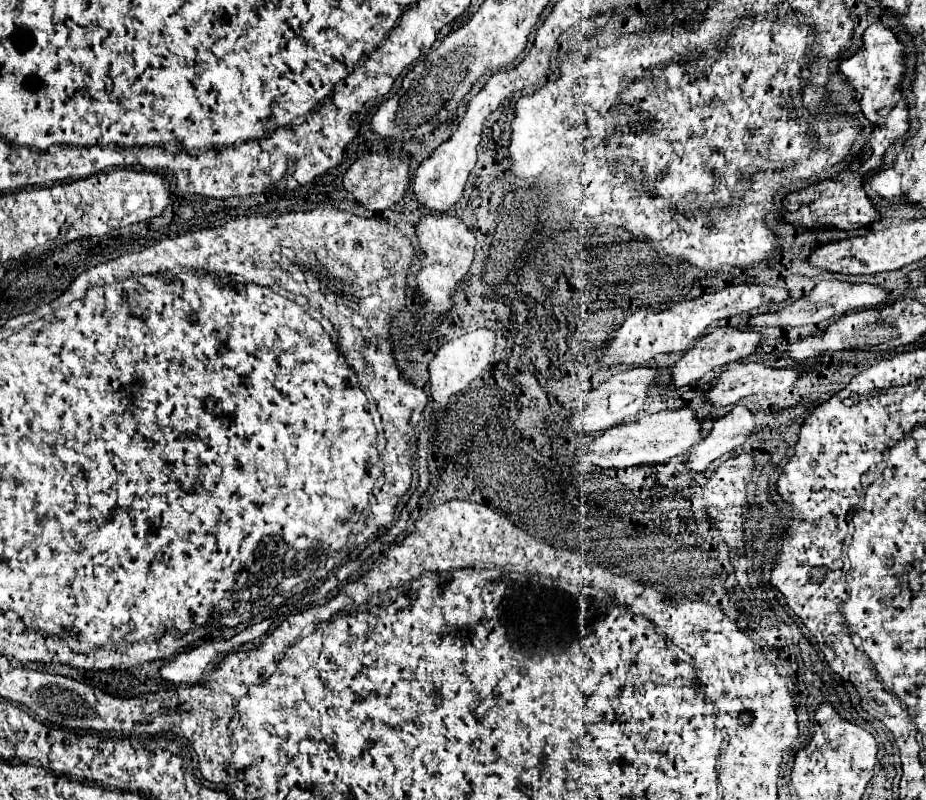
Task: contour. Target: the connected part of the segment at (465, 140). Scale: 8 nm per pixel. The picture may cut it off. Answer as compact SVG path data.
M487 81L485 87L471 99L471 103L467 105L467 113L465 117L459 121L457 131L443 143L439 145L429 159L425 159L419 169L413 175L413 191L417 201L429 209L431 213L445 213L449 211L451 205L455 205L461 197L463 197L463 187L467 181L469 171L475 167L477 161L477 145L481 141L481 131L483 131L483 123L485 119L499 107L501 103L501 83L497 81Z

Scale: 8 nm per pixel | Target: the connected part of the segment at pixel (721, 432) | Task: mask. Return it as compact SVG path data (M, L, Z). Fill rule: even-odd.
M743 405L733 407L726 415L710 416L703 425L703 441L697 441L697 445L693 445L687 453L675 455L663 463L669 465L669 469L691 469L693 473L705 473L710 478L717 465L737 457L734 450L741 447L745 439L753 433L753 419L755 419L755 413Z

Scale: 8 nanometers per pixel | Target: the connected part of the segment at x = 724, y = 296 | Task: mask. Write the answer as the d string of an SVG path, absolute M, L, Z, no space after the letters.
M755 283L751 284L741 284L741 285L729 285L729 287L725 287L725 289L721 289L721 291L717 291L717 293L705 293L705 295L701 295L701 297L697 297L697 299L691 299L691 301L683 301L683 303L677 303L675 307L671 307L671 309L665 309L665 311L659 311L659 313L653 313L653 311L637 311L637 313L633 313L631 317L627 317L627 321L621 325L621 329L615 333L615 339L609 343L609 347L605 349L605 353L603 353L603 357L601 357L601 363L603 365L607 365L607 367L611 367L611 365L617 365L617 363L625 363L625 365L629 365L629 367L637 367L637 365L643 365L645 361L649 361L651 357L655 357L655 355L659 355L659 353L685 353L687 349L691 349L697 341L699 341L699 337L705 333L705 329L711 325L711 323L715 323L715 321L719 321L719 319L727 319L727 317L733 317L733 315L741 315L741 313L753 313L753 309L759 309L762 307L763 309L767 309L767 311L761 311L761 314L769 312L773 307L773 305L779 304L772 304L777 303L777 301L781 301L780 303L787 301L789 299L789 293L786 289L773 289L773 287L765 287L765 285L755 285Z

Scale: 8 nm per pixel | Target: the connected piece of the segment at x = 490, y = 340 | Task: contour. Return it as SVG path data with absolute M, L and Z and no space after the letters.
M491 329L469 331L469 333L461 335L461 337L455 337L455 339L447 341L437 351L437 355L433 357L433 361L429 363L431 395L433 395L433 401L437 403L437 409L445 407L451 395L467 389L469 383L473 379L477 379L489 367L493 351L495 351L495 331L491 331Z

